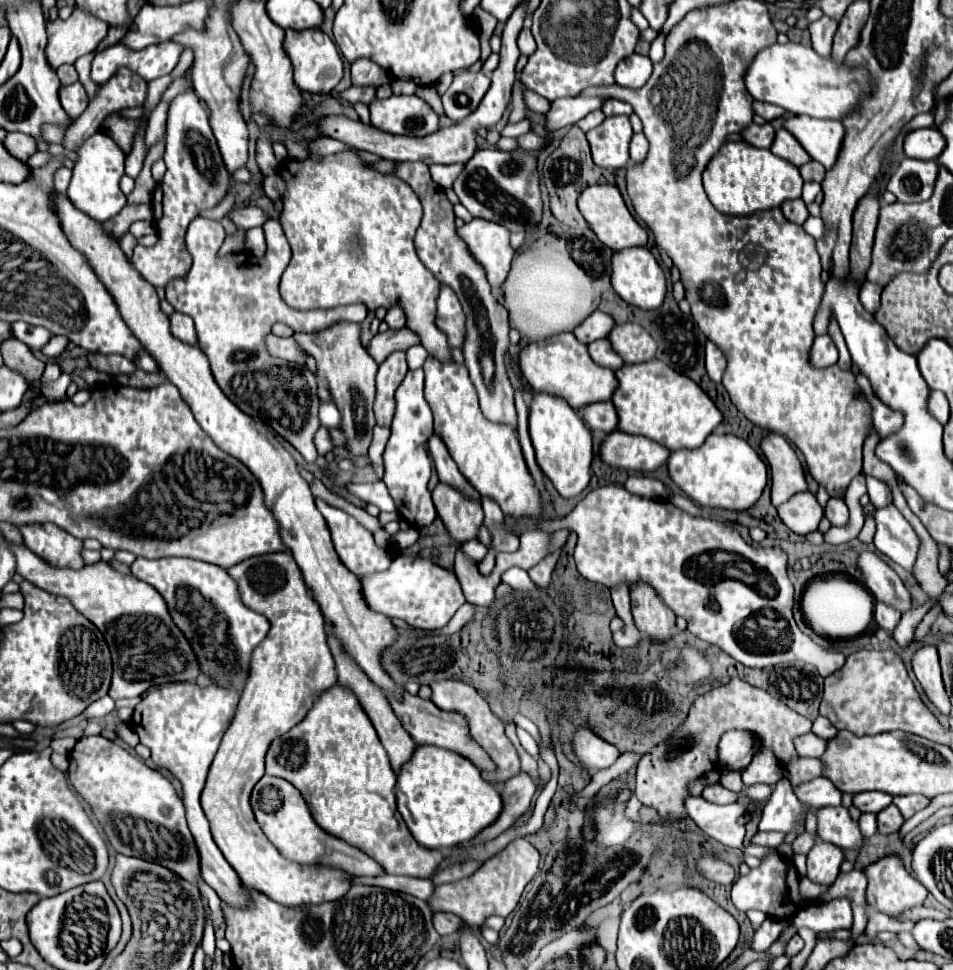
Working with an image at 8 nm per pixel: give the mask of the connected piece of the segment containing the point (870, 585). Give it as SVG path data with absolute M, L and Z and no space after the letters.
M863 551L859 555L859 567L867 575L865 585L875 601L887 601L887 605L895 605L895 609L899 609L901 613L911 609L909 591L885 561L881 561L871 551Z

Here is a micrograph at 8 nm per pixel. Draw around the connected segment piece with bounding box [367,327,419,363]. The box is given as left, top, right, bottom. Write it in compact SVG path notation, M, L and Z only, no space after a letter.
M407 327L405 329L399 329L399 331L385 331L385 333L377 333L371 343L367 345L367 353L371 353L371 357L375 359L375 363L383 363L389 353L393 351L407 351L411 345L417 345L419 343L419 337L409 331Z

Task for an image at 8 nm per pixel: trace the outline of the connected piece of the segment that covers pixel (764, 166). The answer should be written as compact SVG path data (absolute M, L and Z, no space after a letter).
M727 141L707 163L703 187L715 209L727 215L751 215L755 211L779 207L787 199L801 197L803 179L795 165L775 157L769 149L763 151L745 141Z

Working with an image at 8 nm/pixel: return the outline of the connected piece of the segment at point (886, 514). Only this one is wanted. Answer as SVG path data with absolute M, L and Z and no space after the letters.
M871 501L863 507L863 517L873 517L877 523L875 533L875 547L885 553L889 559L899 563L903 569L913 573L917 549L919 549L919 537L915 535L913 527L907 523L907 519L895 509L895 505L889 505L885 509L877 509Z

